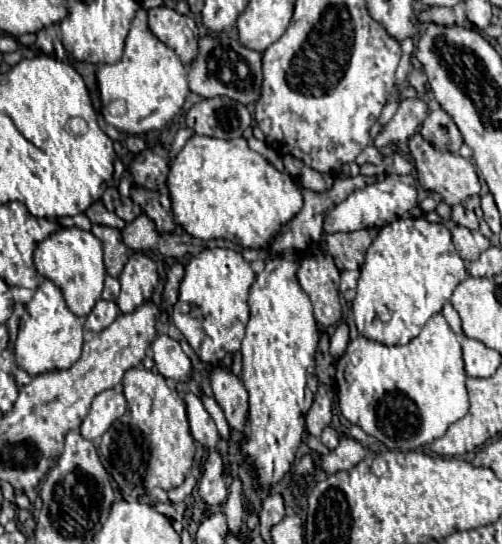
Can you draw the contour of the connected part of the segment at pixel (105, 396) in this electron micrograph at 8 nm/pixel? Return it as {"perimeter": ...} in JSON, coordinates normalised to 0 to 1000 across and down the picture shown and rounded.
{"perimeter":[[[221,713],[189,728],[177,761],[161,779],[161,801],[173,809],[201,805],[213,787],[253,757],[253,735],[241,713]]]}

